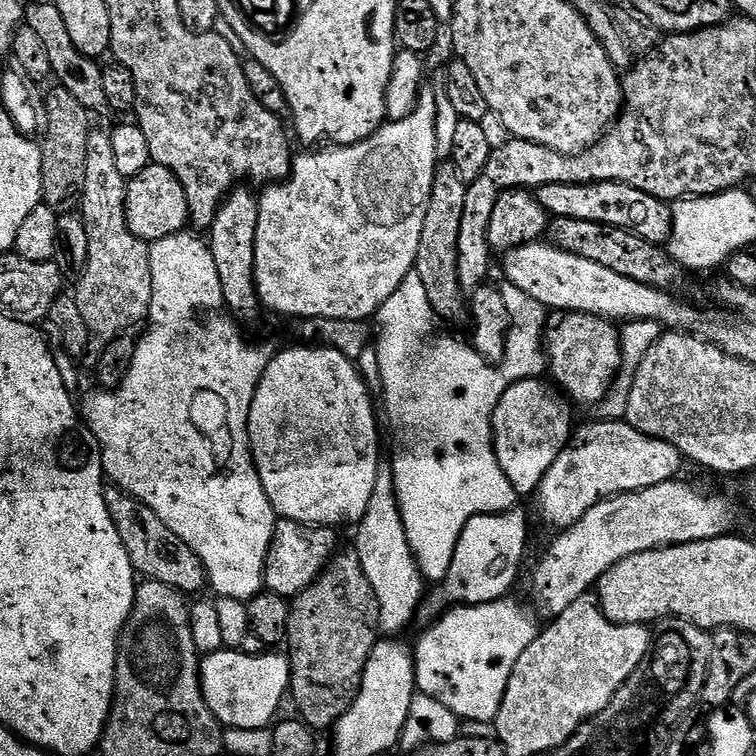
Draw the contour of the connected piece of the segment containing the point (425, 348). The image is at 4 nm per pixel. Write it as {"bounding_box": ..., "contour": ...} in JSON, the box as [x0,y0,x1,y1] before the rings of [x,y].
{"bounding_box":[374,271,546,581],"contour":[[[415,271],[406,274],[406,278],[402,278],[402,286],[398,286],[398,290],[394,290],[394,294],[390,294],[390,298],[386,298],[386,302],[382,302],[382,306],[376,311],[374,317],[374,350],[376,348],[376,368],[380,371],[380,384],[384,387],[384,408],[388,411],[388,420],[392,423],[392,428],[396,431],[397,438],[400,439],[400,453],[397,454],[396,460],[393,459],[391,461],[392,481],[396,487],[396,501],[400,507],[400,517],[402,518],[402,526],[406,530],[408,545],[412,551],[413,558],[416,559],[416,566],[420,570],[420,575],[425,581],[444,581],[446,574],[450,570],[450,562],[454,558],[454,550],[456,549],[458,538],[462,534],[466,522],[470,522],[470,518],[474,518],[478,514],[498,514],[499,512],[509,511],[515,505],[512,503],[518,500],[514,486],[507,480],[506,474],[503,473],[499,462],[496,460],[496,452],[493,448],[492,412],[495,410],[500,396],[508,387],[518,383],[520,380],[539,377],[541,375],[540,371],[542,373],[545,371],[546,353],[542,347],[542,341],[546,327],[546,309],[543,304],[540,304],[534,298],[522,294],[522,290],[518,290],[513,284],[501,283],[499,290],[502,294],[502,302],[506,304],[506,310],[508,311],[509,326],[504,359],[499,361],[497,368],[500,369],[497,372],[491,372],[488,369],[491,368],[489,361],[477,354],[475,348],[467,343],[464,343],[465,345],[455,344],[454,341],[447,340],[444,336],[428,336],[428,327],[431,326],[433,317],[426,311],[428,308],[427,294],[425,287],[422,286],[421,279],[418,278],[418,274]]]}

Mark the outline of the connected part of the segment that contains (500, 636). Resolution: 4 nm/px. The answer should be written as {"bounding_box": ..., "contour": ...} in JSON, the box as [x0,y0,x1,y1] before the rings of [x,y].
{"bounding_box":[414,598,538,725],"contour":[[[512,598],[489,604],[452,606],[414,644],[416,687],[422,695],[436,699],[461,721],[491,725],[496,719],[510,674],[526,646],[534,642],[538,627],[524,617]]]}

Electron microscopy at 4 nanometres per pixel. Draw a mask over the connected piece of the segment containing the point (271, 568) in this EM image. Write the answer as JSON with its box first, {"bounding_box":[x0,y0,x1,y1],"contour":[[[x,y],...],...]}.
{"bounding_box":[263,519,338,598],"contour":[[[277,519],[268,557],[265,559],[263,587],[269,593],[283,598],[294,598],[302,590],[309,588],[324,573],[328,561],[337,551],[336,535],[338,532],[334,528],[315,529],[293,520]]]}

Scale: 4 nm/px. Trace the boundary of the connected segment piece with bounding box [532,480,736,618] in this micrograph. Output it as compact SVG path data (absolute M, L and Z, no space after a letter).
M668 480L646 490L623 492L598 502L598 506L586 510L578 522L563 529L557 535L560 537L545 550L544 557L537 562L536 569L532 572L532 604L547 618L558 617L562 610L566 610L566 606L578 602L580 596L589 595L597 587L600 576L627 556L655 548L669 548L675 544L691 544L693 540L713 540L726 536L733 531L732 523L735 520L736 516L726 499L714 494L707 495L682 483L682 480Z

